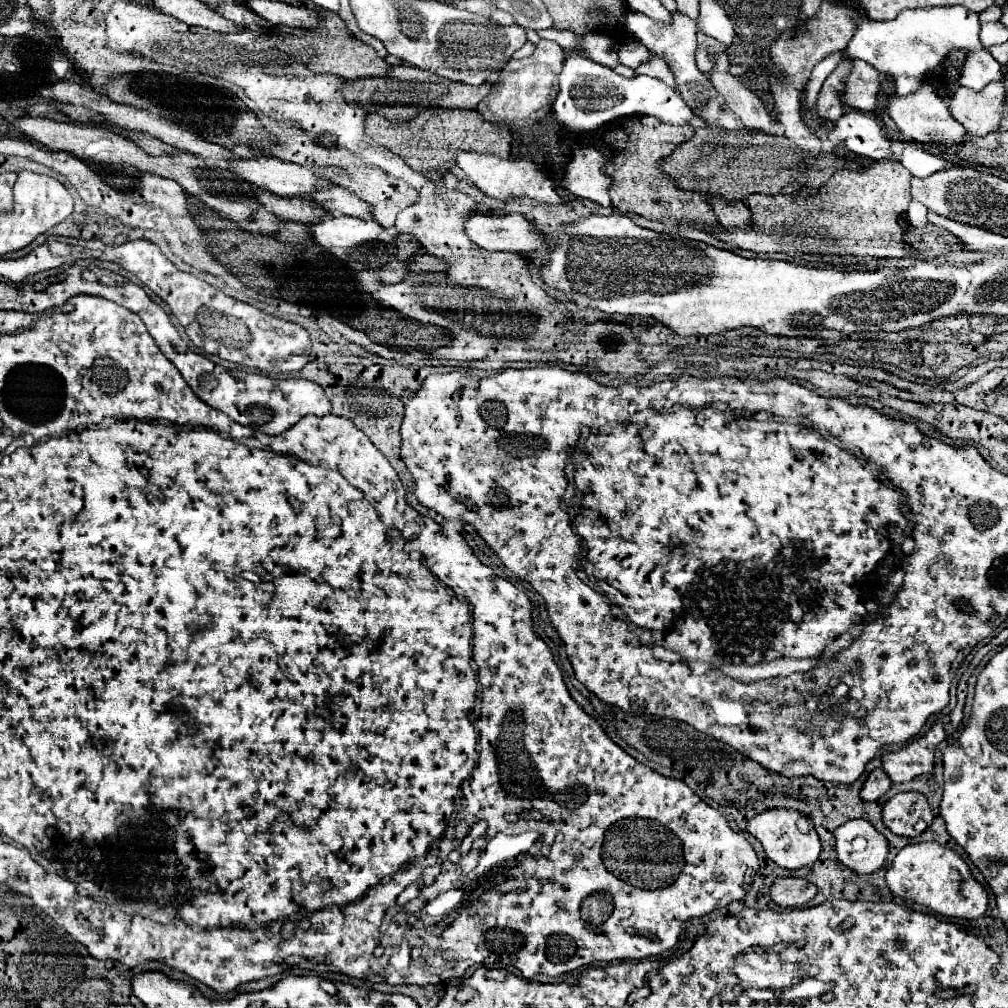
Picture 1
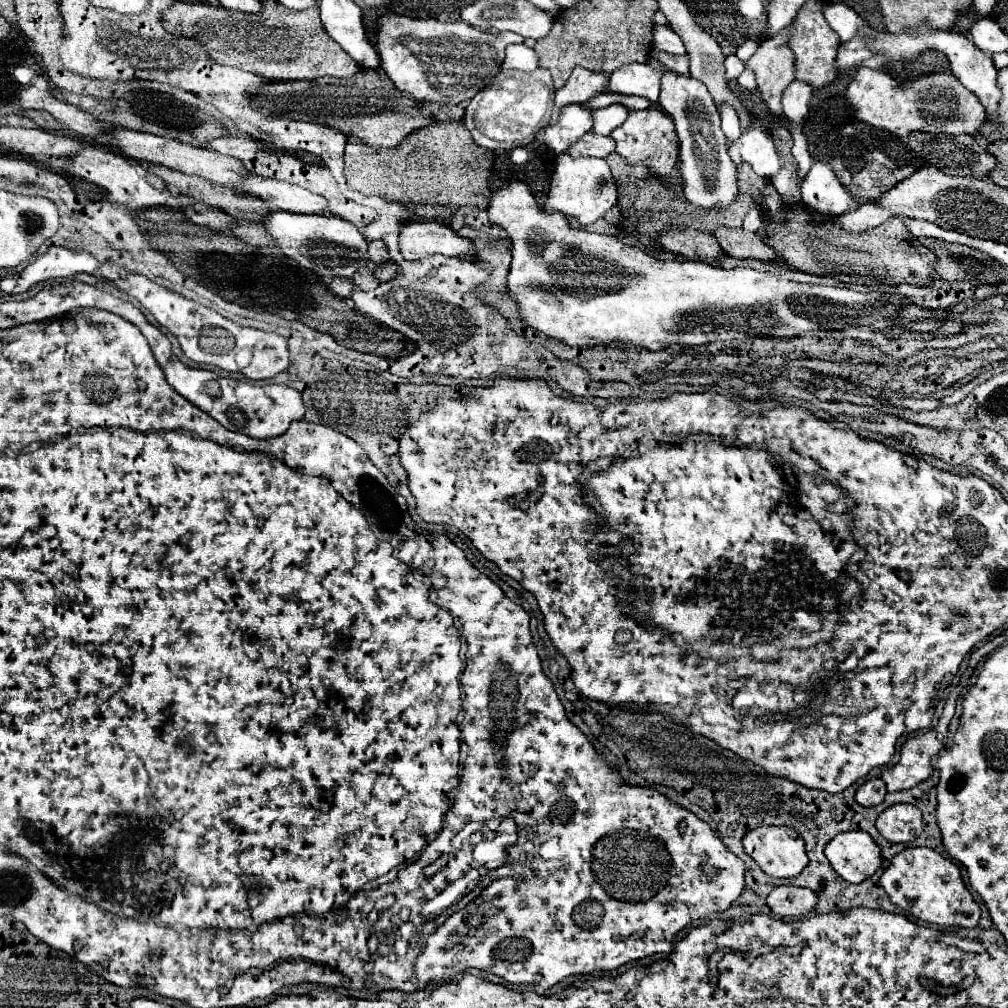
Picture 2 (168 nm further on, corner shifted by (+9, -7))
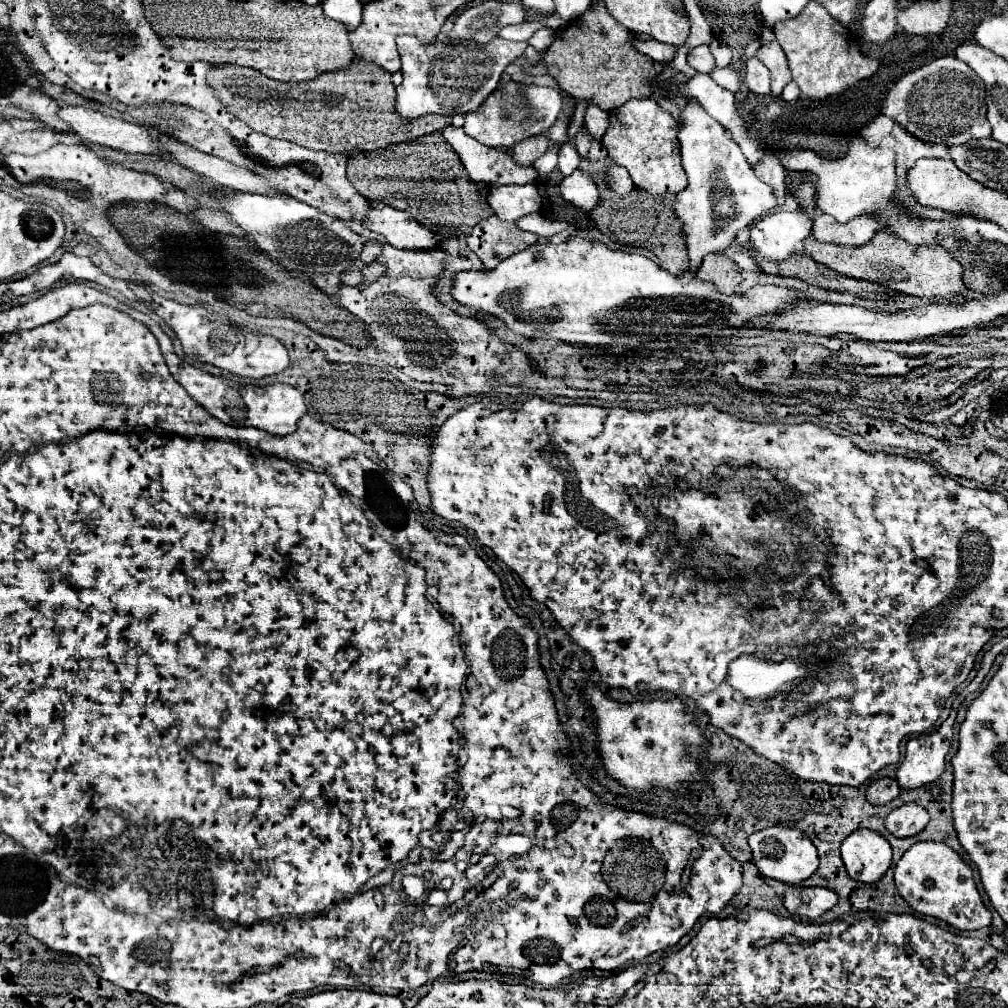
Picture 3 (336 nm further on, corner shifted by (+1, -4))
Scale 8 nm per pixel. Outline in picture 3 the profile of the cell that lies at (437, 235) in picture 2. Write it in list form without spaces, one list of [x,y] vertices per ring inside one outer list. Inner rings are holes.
[[[373,206],[363,216],[363,226],[381,234],[391,246],[401,250],[431,250],[437,248],[437,240],[431,230],[421,226],[409,212],[395,210],[391,206]]]

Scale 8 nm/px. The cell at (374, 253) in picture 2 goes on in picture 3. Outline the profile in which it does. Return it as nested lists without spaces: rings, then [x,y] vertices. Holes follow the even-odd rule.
[[[365,242],[363,250],[359,254],[359,260],[363,264],[371,264],[377,256],[381,256],[381,244],[379,242]]]

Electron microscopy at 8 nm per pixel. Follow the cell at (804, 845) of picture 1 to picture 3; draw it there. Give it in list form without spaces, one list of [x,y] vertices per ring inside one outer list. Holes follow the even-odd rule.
[[[773,826],[773,828],[759,830],[749,836],[749,846],[751,846],[753,862],[765,878],[773,878],[773,880],[779,880],[779,882],[785,882],[791,886],[807,880],[819,866],[817,848],[809,840],[809,836],[805,836],[805,832],[801,832],[797,828]]]

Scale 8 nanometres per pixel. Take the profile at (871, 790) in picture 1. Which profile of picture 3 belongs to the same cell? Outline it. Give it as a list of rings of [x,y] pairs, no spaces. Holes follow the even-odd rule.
[[[879,778],[873,780],[867,788],[867,800],[869,802],[891,802],[899,796],[899,784],[895,778]]]

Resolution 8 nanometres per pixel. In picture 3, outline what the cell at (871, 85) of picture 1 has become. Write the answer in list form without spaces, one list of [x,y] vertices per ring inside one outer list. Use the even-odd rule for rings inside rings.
[[[941,56],[897,80],[883,102],[883,114],[925,142],[959,146],[971,140],[991,138],[985,106],[985,84],[957,56]]]

